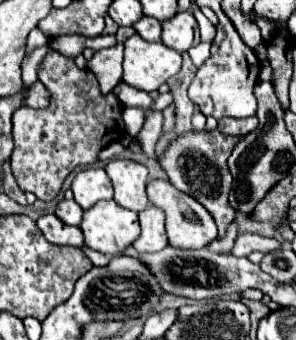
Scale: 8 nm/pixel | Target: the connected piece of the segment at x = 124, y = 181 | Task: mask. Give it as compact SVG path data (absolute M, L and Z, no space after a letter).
M111 160L105 166L107 176L115 188L115 202L133 212L141 212L149 206L145 186L147 168L133 160Z

